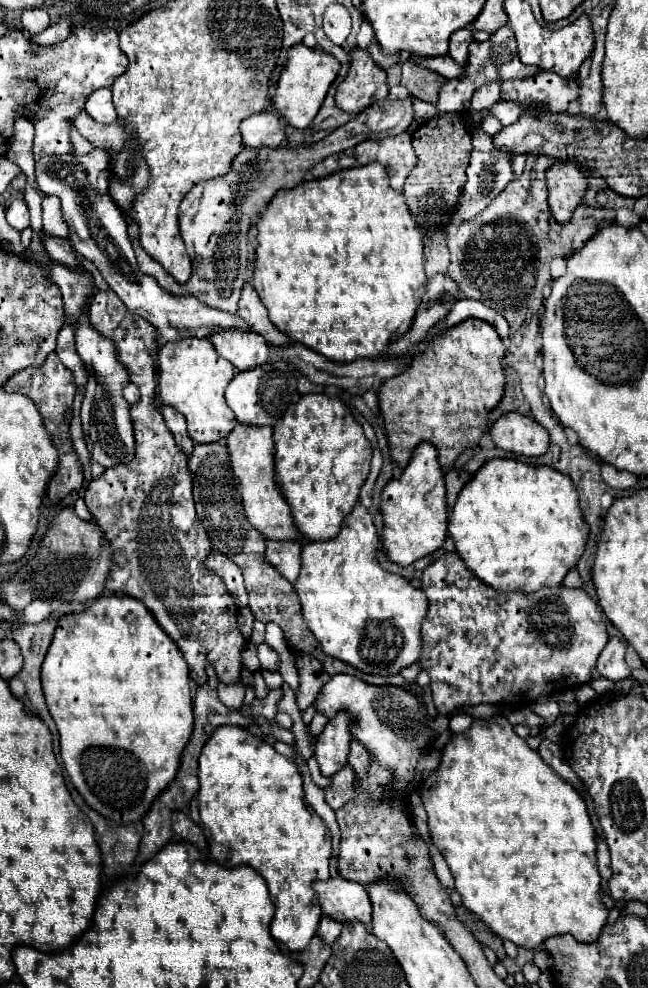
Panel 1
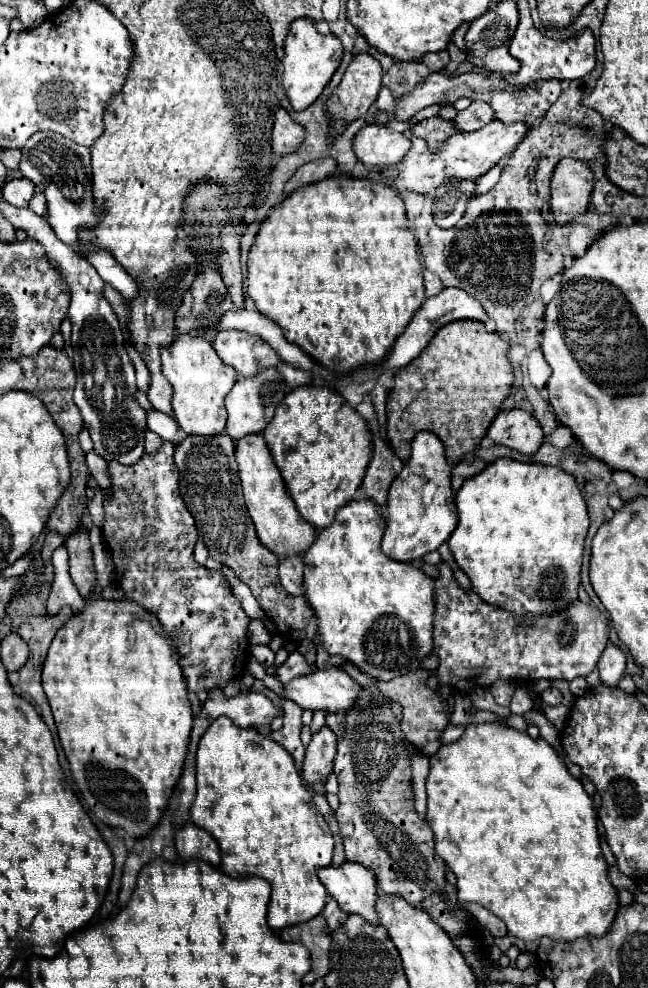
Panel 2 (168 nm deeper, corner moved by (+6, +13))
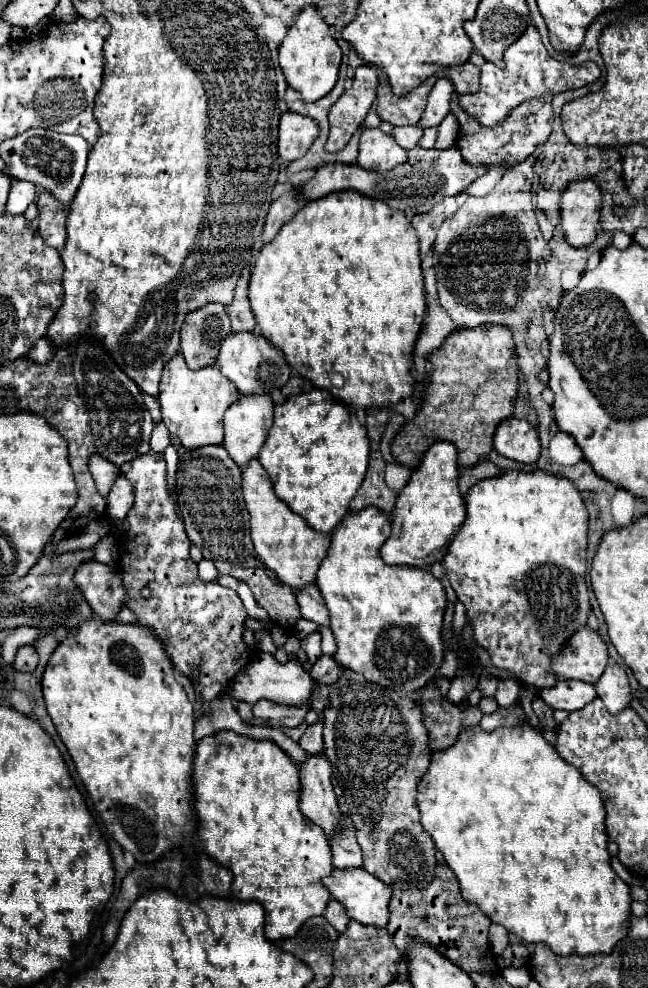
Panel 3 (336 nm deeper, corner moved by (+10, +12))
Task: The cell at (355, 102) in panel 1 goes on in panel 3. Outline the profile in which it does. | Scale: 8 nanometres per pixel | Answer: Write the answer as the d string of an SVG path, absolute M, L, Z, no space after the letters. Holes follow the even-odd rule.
M357 67L353 85L339 97L339 101L329 111L331 133L325 145L327 151L341 151L349 143L369 109L373 107L377 85L379 81L373 67Z

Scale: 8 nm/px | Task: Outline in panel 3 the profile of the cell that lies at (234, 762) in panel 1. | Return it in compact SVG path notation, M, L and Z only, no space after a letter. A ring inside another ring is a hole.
M219 731L211 737L203 737L197 745L197 755L193 761L193 791L195 791L195 811L199 817L199 829L197 829L197 839L203 847L203 851L209 855L209 859L217 861L221 867L229 869L233 873L233 885L231 885L231 893L235 899L239 901L257 901L263 905L265 911L265 937L269 941L281 941L281 939L289 939L293 937L299 927L315 915L321 915L325 911L325 905L329 903L331 895L329 891L323 887L321 879L327 877L333 871L333 863L331 863L331 847L329 841L325 839L325 833L321 829L317 829L317 825L309 819L303 817L303 813L299 811L299 769L293 763L293 759L281 749L277 747L273 741L269 739L253 739L247 735L237 735L233 731Z

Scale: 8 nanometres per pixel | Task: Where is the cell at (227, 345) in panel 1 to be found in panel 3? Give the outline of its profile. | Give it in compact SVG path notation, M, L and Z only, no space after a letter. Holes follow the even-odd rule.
M243 331L243 333L231 333L219 351L217 359L219 371L237 385L239 393L243 395L271 395L277 389L283 389L291 377L291 367L285 361L285 355L281 349L273 347L263 335L253 333L253 331Z

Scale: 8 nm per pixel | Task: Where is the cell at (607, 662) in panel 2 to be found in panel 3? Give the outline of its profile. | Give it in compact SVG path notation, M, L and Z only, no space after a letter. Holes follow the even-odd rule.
M609 663L601 679L595 683L599 699L605 703L609 713L619 713L631 703L631 687L627 681L627 673L617 663Z

